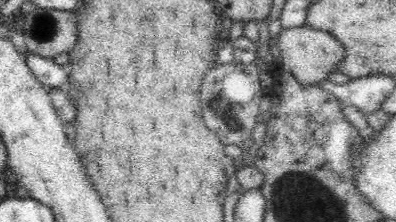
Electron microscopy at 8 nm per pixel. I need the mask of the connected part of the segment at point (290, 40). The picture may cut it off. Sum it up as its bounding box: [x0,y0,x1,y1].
[278,26,344,86]

